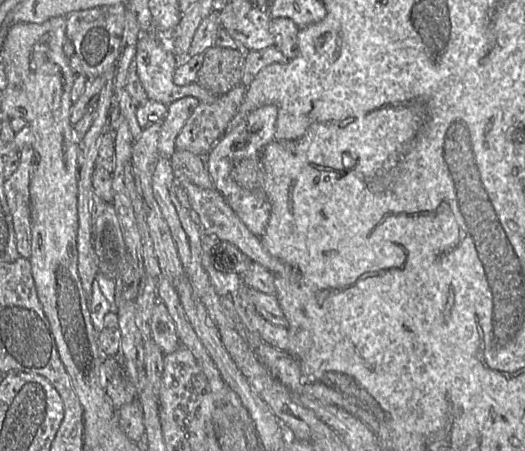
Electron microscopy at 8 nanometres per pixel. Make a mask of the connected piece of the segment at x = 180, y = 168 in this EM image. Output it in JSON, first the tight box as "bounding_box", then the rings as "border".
{"bounding_box":[170,149,216,189],"border":[[[176,149],[170,158],[176,179],[188,179],[204,189],[216,189],[206,167],[206,158],[189,151]]]}

